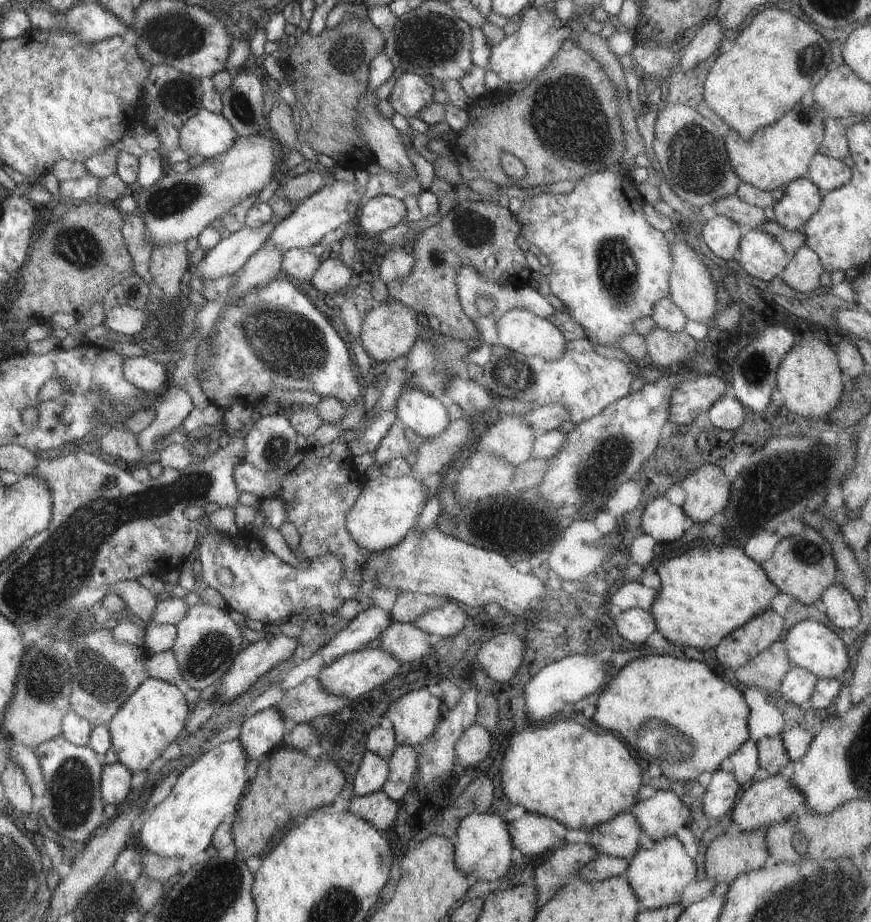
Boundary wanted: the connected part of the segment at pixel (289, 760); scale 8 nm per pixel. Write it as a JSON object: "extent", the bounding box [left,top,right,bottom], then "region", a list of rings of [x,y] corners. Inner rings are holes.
{"extent":[230,744,344,860],"region":[[[283,744],[277,746],[256,766],[255,776],[247,783],[235,810],[230,829],[236,852],[243,860],[249,856],[260,857],[277,828],[299,814],[305,816],[313,808],[330,806],[344,784],[343,773],[327,758],[313,759],[298,749]]]}

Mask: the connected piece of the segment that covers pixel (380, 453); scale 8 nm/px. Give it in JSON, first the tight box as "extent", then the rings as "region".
{"extent":[371,420,419,466],"region":[[[395,420],[383,435],[378,447],[371,454],[374,462],[379,466],[391,459],[399,457],[403,459],[404,456],[411,454],[411,452],[415,454],[419,448],[419,445],[415,446],[407,441],[407,438],[403,435],[403,429],[404,426]]]}

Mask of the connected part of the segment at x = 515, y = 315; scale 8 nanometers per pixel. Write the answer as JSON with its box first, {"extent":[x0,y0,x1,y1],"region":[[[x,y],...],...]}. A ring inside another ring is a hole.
{"extent":[496,307,566,361],"region":[[[519,307],[496,318],[496,335],[499,346],[548,361],[560,357],[566,343],[553,323]]]}

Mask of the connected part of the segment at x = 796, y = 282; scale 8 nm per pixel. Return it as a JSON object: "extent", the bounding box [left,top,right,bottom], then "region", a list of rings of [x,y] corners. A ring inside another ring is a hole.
{"extent":[780,245,822,292],"region":[[[803,245],[780,272],[781,280],[796,292],[811,292],[818,288],[822,269],[818,256]]]}

